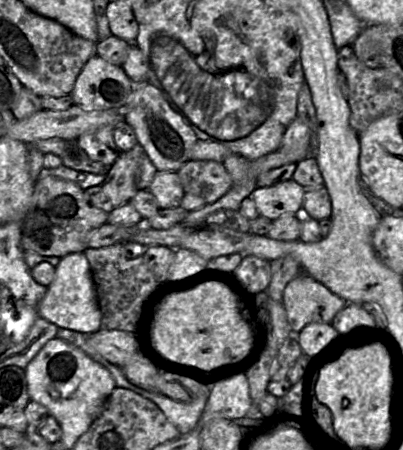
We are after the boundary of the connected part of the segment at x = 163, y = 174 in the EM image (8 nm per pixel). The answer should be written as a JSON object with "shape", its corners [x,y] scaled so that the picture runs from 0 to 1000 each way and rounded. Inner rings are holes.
{"shape":[[[390,380],[367,422],[385,436],[400,464],[444,460],[459,431],[439,380]]]}

